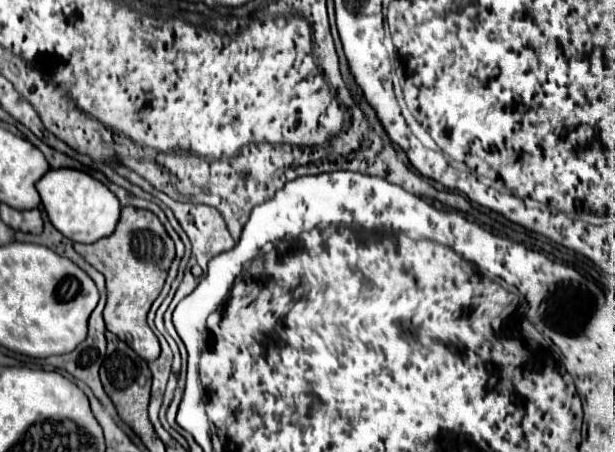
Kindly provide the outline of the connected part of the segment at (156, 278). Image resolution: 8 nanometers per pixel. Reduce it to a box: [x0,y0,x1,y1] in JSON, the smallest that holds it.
[77,207,175,361]

